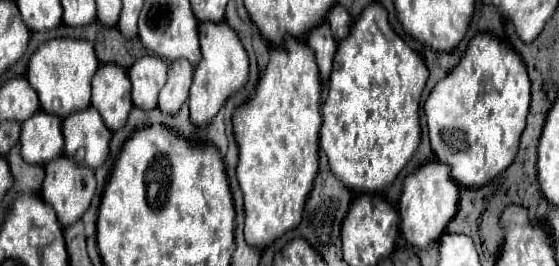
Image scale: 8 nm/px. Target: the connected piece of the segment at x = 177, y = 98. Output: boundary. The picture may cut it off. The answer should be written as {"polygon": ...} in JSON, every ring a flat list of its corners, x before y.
{"polygon":[[186,59,172,61,170,71,168,71,168,81,162,87,160,97,158,97,160,111,174,115,182,107,182,103,188,99,192,73,194,73,194,67]]}

